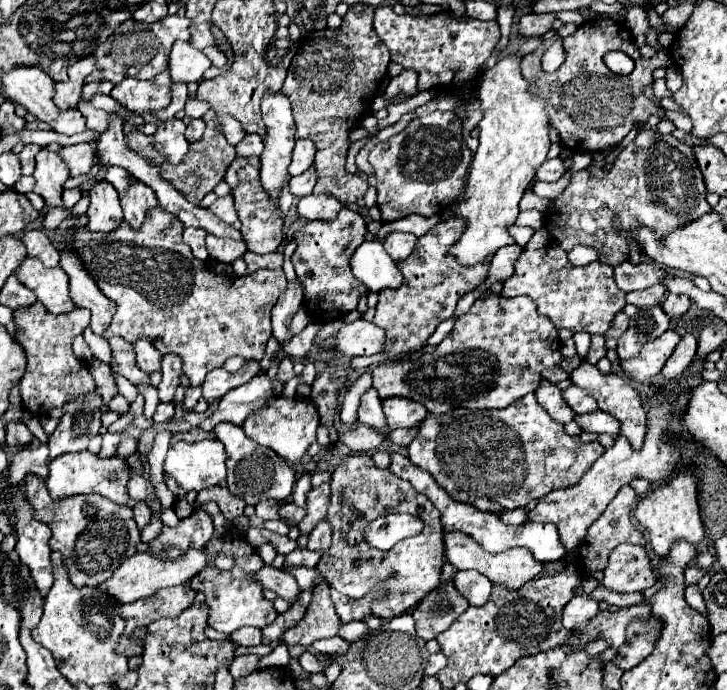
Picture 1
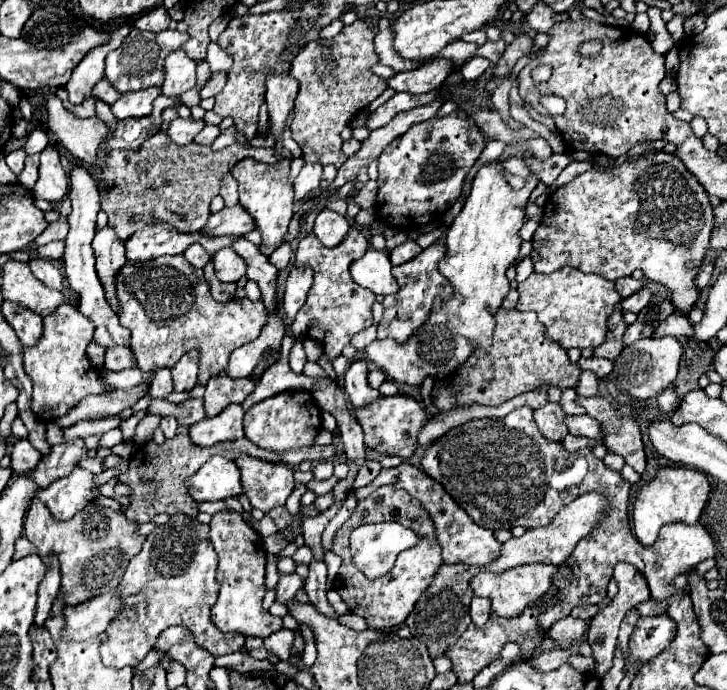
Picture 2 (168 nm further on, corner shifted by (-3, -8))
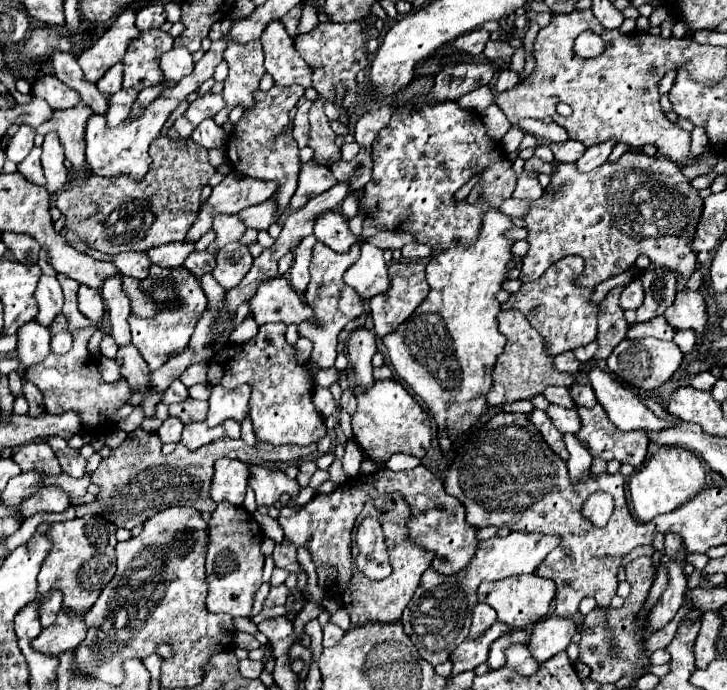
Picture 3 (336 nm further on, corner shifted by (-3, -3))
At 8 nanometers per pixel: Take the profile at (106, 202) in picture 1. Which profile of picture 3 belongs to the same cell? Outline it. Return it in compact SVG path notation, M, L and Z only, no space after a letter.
M121 275L109 277L103 281L103 287L99 289L103 295L103 303L109 311L109 323L113 329L113 339L117 345L129 345L131 343L131 333L129 333L129 323L127 315L131 311L131 301L127 295L123 295L123 285L121 285Z

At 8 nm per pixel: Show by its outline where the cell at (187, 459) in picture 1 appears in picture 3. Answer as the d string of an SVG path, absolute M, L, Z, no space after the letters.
M219 459L215 463L215 475L211 483L211 499L215 503L229 501L233 505L243 505L247 491L249 469L237 459Z

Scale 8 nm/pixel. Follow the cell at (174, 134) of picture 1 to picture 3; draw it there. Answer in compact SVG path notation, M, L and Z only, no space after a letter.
M207 93L207 95L203 95L203 97L197 97L197 99L189 105L189 109L187 109L187 113L185 113L185 119L187 119L193 127L197 127L201 121L205 121L205 119L209 119L209 117L215 117L223 107L225 107L225 101L223 101L221 95L211 95L211 93Z

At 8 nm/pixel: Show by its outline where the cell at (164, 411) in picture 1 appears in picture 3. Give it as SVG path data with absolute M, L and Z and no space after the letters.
M169 417L159 427L157 435L161 437L163 443L177 443L181 439L181 431L183 431L183 423L179 419L175 419L175 417Z

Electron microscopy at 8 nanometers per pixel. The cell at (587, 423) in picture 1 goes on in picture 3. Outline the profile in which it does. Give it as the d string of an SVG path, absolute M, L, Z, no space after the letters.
M549 405L547 415L551 417L553 425L561 433L577 433L581 429L581 417L577 415L577 409L565 409L559 405Z

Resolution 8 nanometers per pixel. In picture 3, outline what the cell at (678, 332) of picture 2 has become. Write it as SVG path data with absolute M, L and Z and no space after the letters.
M655 317L647 323L637 323L629 329L627 337L631 339L641 339L641 337L657 337L657 339L673 339L675 329L667 323L665 317Z

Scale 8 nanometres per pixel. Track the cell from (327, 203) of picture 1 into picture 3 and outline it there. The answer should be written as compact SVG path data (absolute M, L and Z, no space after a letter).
M325 211L315 221L315 237L337 253L349 251L349 247L357 241L347 225L347 219L339 211Z

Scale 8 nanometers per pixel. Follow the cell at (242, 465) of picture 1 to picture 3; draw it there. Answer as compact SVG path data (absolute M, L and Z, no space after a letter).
M249 465L251 477L249 477L249 487L255 491L257 505L273 505L283 493L295 497L299 493L299 485L295 479L289 479L283 471L277 469L267 469L261 465Z

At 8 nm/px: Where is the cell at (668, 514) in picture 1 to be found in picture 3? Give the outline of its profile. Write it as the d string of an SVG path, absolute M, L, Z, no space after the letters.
M661 447L629 481L631 501L637 517L647 523L655 515L669 513L687 501L691 501L699 491L705 489L705 469L701 461L683 447Z

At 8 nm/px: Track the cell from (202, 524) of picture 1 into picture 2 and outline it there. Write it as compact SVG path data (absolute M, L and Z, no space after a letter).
M173 514L167 524L157 526L147 536L143 550L131 558L127 572L117 586L123 598L123 610L115 620L111 620L105 630L107 638L101 644L103 664L111 668L135 668L155 646L159 634L175 624L189 628L199 648L213 656L239 652L243 648L245 636L241 632L221 632L211 622L211 604L217 600L219 592L215 580L217 554L209 542L209 526L195 524L195 532L199 542L195 546L195 556L191 556L191 518L185 514Z

